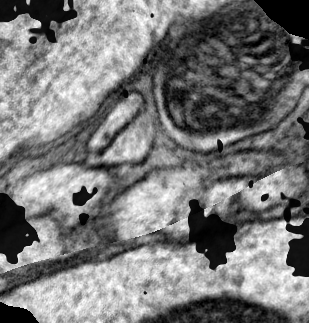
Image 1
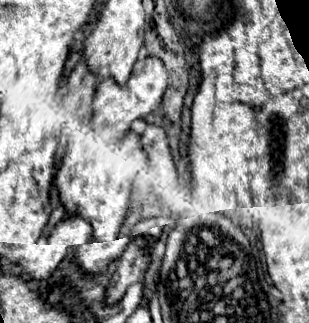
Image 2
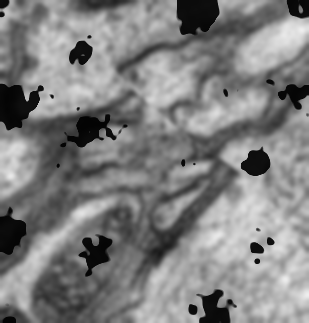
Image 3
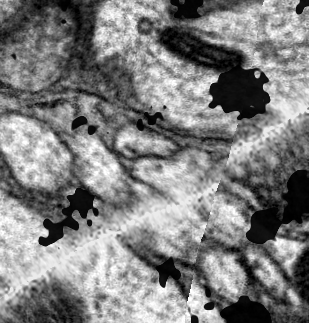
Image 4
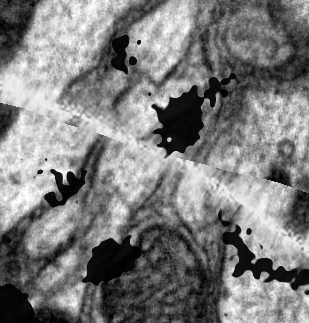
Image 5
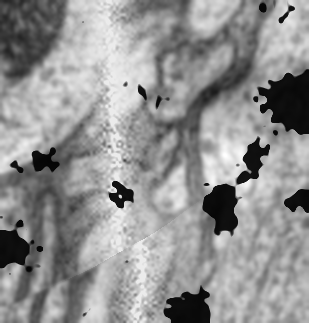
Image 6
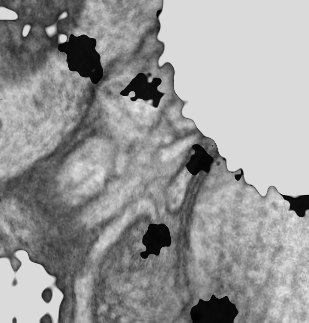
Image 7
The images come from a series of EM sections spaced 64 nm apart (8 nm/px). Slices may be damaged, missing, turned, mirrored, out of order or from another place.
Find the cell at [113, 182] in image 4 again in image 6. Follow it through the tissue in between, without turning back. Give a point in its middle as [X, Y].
[188, 73]

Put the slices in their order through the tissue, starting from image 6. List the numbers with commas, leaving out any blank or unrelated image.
6, 3, 7, 1, 2, 5, 4

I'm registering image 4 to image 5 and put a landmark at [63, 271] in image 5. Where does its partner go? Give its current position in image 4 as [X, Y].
[262, 259]

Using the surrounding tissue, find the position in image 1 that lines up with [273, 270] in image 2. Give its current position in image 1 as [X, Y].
[160, 31]

